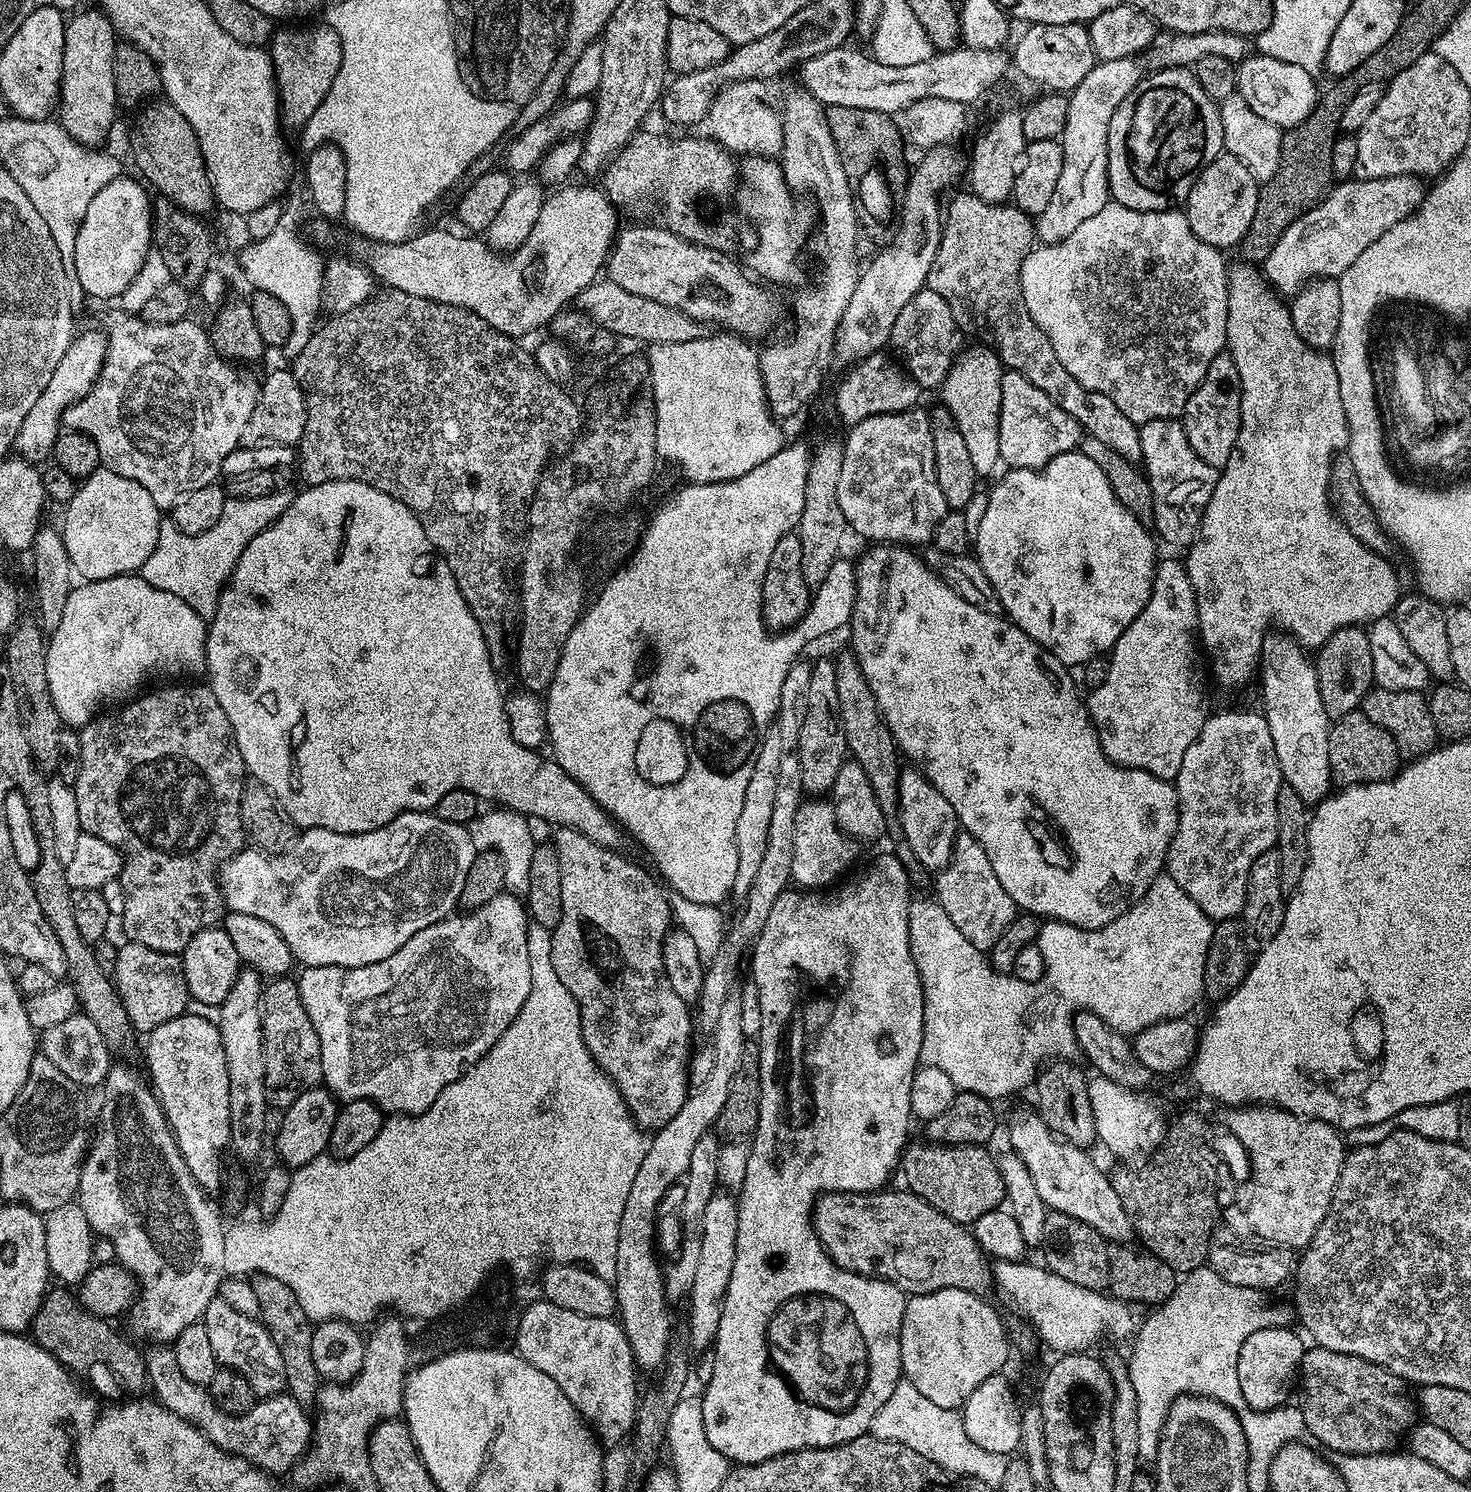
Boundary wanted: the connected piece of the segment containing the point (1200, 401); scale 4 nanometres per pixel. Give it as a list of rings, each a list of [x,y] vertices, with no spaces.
[[[1221,354],[1210,362],[1210,370],[1202,382],[1190,394],[1182,413],[1182,423],[1194,454],[1202,458],[1211,468],[1222,470],[1238,442],[1240,415],[1242,414],[1242,378],[1238,378],[1238,366],[1234,366],[1232,357]]]

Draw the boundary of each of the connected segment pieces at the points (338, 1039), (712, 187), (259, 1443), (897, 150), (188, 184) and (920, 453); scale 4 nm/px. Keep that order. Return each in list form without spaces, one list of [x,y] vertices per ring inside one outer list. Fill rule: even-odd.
[[[505,890],[500,895],[490,898],[482,906],[465,911],[464,916],[453,914],[434,922],[434,926],[426,926],[426,930],[418,930],[406,946],[394,950],[390,958],[382,962],[374,962],[370,966],[314,966],[304,968],[301,976],[298,976],[300,993],[302,994],[302,1006],[306,1006],[306,1014],[318,1034],[318,1042],[322,1046],[322,1084],[327,1088],[337,1101],[347,1102],[350,1100],[373,1100],[386,1114],[403,1114],[405,1116],[419,1116],[425,1112],[461,1074],[467,1072],[472,1065],[488,1053],[490,1046],[498,1042],[498,1038],[514,1022],[516,1015],[522,1010],[526,998],[532,989],[532,971],[530,970],[530,954],[526,950],[528,941],[528,925],[530,917],[526,911],[526,904],[519,895]]]
[[[641,130],[608,163],[602,173],[602,181],[604,180],[602,188],[608,193],[608,199],[613,204],[617,206],[629,204],[632,208],[649,208],[650,211],[656,212],[657,218],[660,219],[657,221],[674,234],[698,246],[731,253],[732,247],[736,244],[736,216],[738,220],[738,208],[734,203],[734,197],[738,192],[738,160],[714,138],[707,139],[699,140],[696,136],[688,136],[685,140],[672,141],[659,136],[656,132]]]
[[[152,1346],[146,1352],[148,1361],[148,1383],[155,1399],[163,1404],[166,1410],[178,1414],[186,1422],[194,1425],[199,1432],[206,1434],[214,1446],[226,1450],[235,1456],[248,1460],[255,1468],[269,1474],[281,1474],[303,1452],[309,1451],[314,1431],[313,1421],[306,1413],[305,1405],[299,1404],[295,1398],[287,1394],[265,1396],[257,1399],[256,1404],[246,1414],[235,1416],[223,1412],[216,1405],[214,1398],[203,1384],[190,1382],[186,1374],[178,1366],[178,1358],[174,1358],[171,1347]]]
[[[834,106],[827,109],[830,134],[834,134],[834,142],[838,146],[838,154],[842,158],[842,166],[846,166],[848,183],[854,189],[855,199],[859,207],[868,216],[876,220],[884,220],[888,216],[888,207],[892,204],[892,196],[888,193],[888,180],[896,180],[903,166],[904,148],[900,145],[902,128],[896,124],[891,115],[878,110],[858,110],[854,106]]]
[[[164,98],[149,103],[144,110],[144,117],[132,124],[132,160],[141,172],[139,175],[153,189],[156,187],[163,199],[172,200],[187,212],[203,217],[204,212],[210,211],[217,201],[202,156],[202,146],[198,146],[198,138],[194,134],[194,126],[182,118],[182,110]]]
[[[923,407],[907,408],[904,412],[887,412],[866,418],[862,422],[851,425],[847,429],[848,437],[843,437],[844,453],[842,454],[842,474],[838,477],[838,506],[842,506],[845,525],[852,528],[860,536],[865,536],[868,542],[891,542],[901,546],[924,546],[929,543],[942,518],[948,513],[946,498],[942,498],[942,490],[938,487],[938,478],[934,474],[934,438],[932,423],[928,420],[928,412]]]

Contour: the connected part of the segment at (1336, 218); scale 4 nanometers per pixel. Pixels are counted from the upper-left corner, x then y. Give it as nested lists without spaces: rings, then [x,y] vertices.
[[[1391,176],[1390,178],[1374,178],[1373,180],[1361,180],[1349,178],[1337,183],[1328,196],[1318,206],[1314,206],[1302,218],[1298,218],[1278,238],[1278,242],[1270,250],[1270,254],[1262,261],[1262,271],[1265,280],[1281,297],[1291,298],[1300,291],[1301,287],[1309,280],[1317,278],[1338,278],[1354,263],[1358,254],[1370,246],[1370,242],[1378,242],[1390,226],[1398,226],[1398,222],[1404,219],[1409,210],[1419,209],[1424,200],[1426,191],[1419,176]]]

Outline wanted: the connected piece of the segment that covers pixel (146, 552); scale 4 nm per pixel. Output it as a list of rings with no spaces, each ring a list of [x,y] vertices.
[[[101,466],[94,474],[86,477],[63,512],[64,528],[61,527],[60,530],[63,544],[66,546],[73,571],[83,581],[105,580],[137,573],[157,545],[162,510],[156,505],[154,498],[150,498],[150,493],[143,486],[138,486],[138,482],[122,478],[122,474],[114,474],[114,470],[109,468]]]

